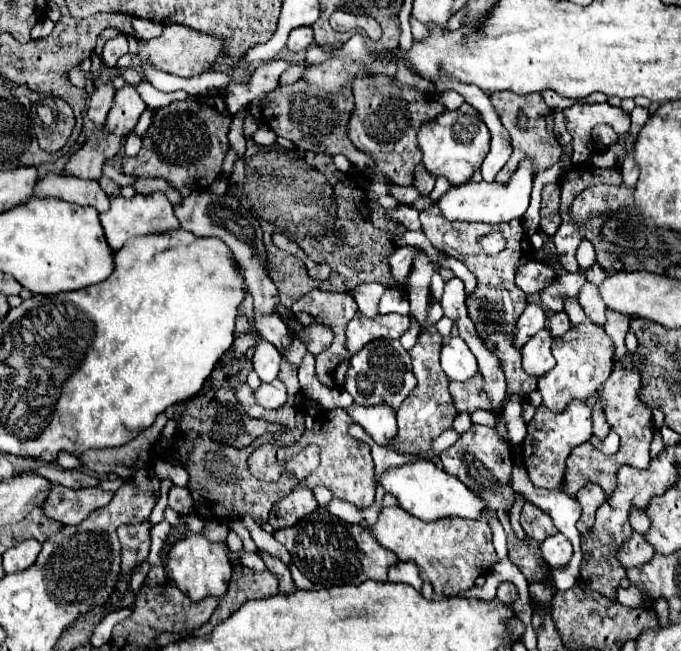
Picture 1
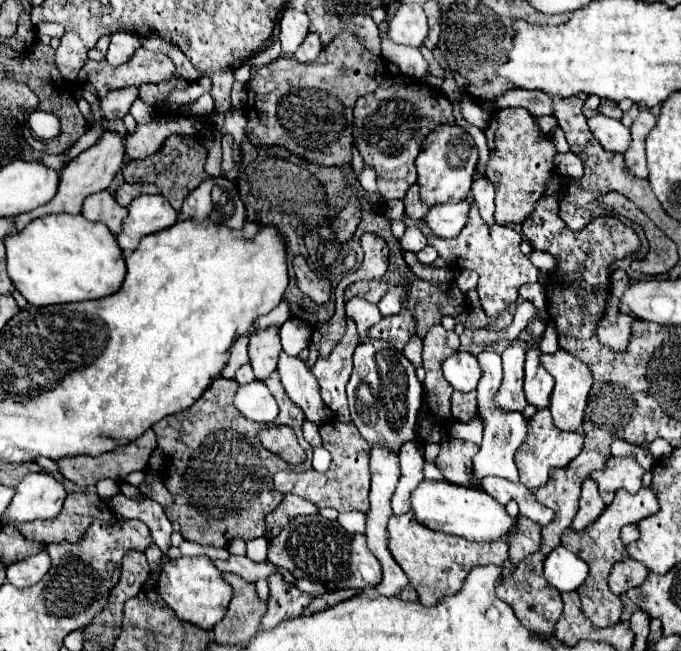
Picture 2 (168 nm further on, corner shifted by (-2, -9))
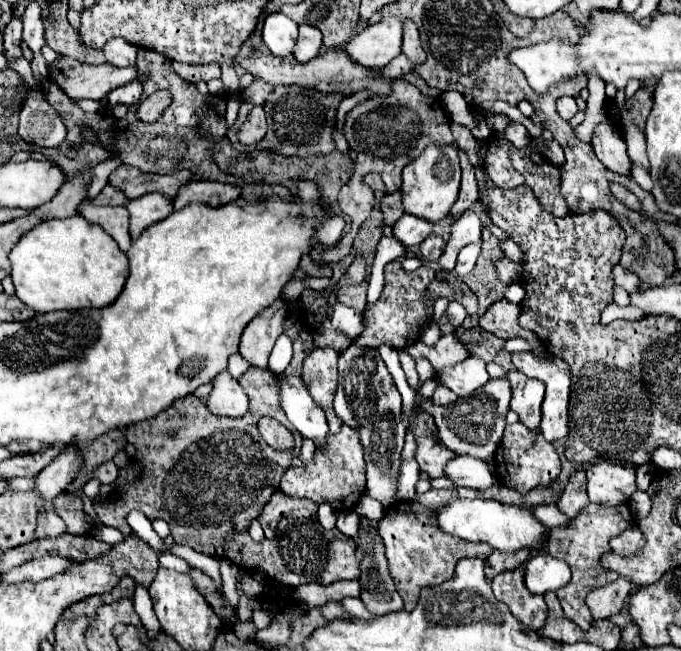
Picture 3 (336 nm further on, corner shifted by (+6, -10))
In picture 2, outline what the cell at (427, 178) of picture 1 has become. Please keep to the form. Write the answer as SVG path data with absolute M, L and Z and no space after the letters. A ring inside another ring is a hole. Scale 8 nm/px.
M412 185L412 187L408 189L408 193L404 195L402 201L404 201L404 215L406 215L406 217L418 221L418 219L422 219L422 217L426 215L428 205L420 203L420 197L418 197L418 185Z

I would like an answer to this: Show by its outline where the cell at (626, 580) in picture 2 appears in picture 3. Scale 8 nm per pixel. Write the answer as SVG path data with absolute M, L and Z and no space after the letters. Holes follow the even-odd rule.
M620 576L618 580L606 584L604 588L594 588L586 596L586 604L590 606L594 618L610 618L620 612L620 608L626 604L626 598L632 592L632 582L626 576Z

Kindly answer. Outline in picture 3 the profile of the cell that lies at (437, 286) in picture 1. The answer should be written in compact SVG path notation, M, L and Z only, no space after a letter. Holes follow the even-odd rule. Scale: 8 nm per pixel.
M464 212L450 230L450 240L444 248L444 254L438 258L438 264L442 270L452 270L456 264L456 256L460 248L466 244L478 242L482 238L482 214L480 212Z

